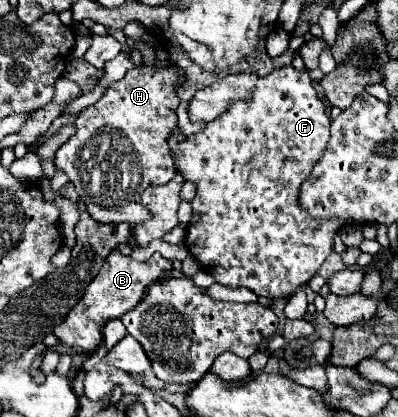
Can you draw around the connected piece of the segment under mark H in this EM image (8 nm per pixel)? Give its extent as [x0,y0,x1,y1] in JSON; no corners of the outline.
[56,68,184,224]

